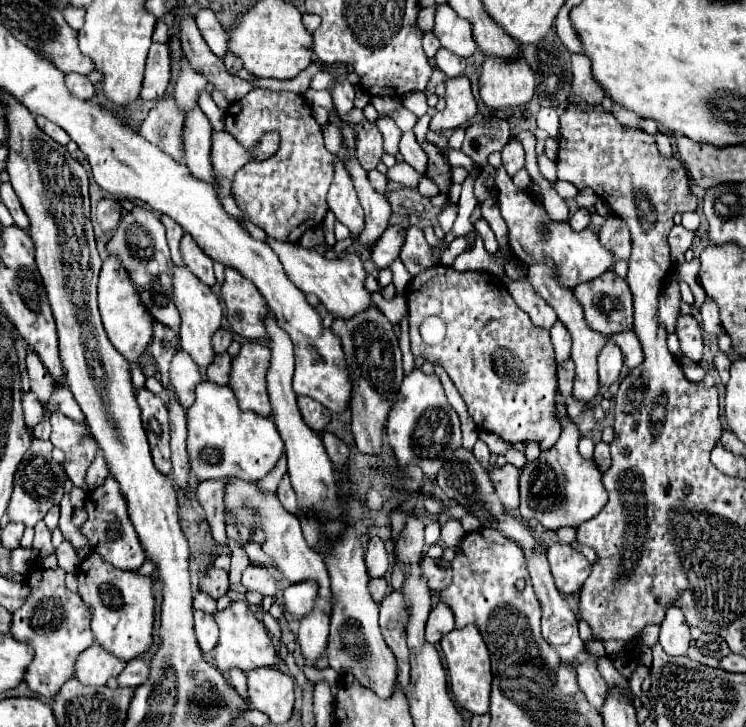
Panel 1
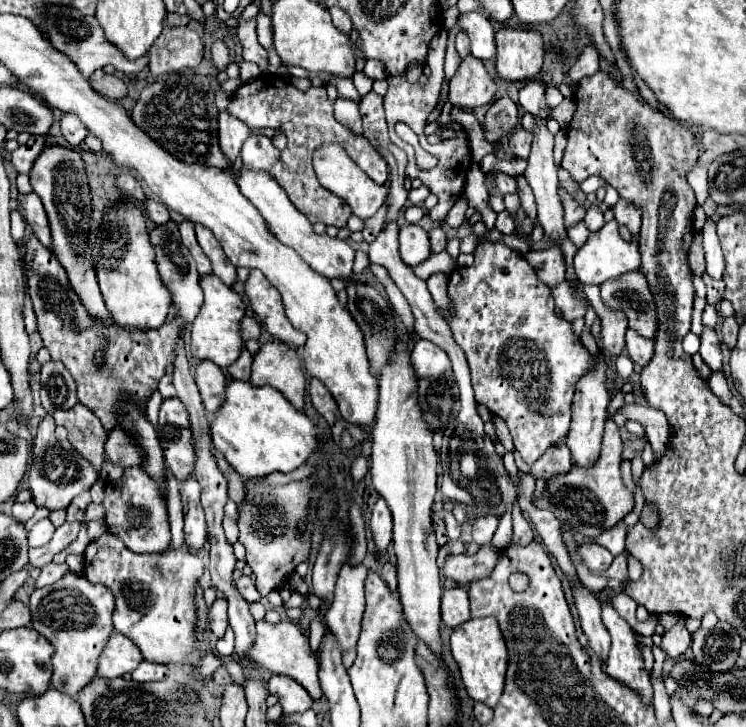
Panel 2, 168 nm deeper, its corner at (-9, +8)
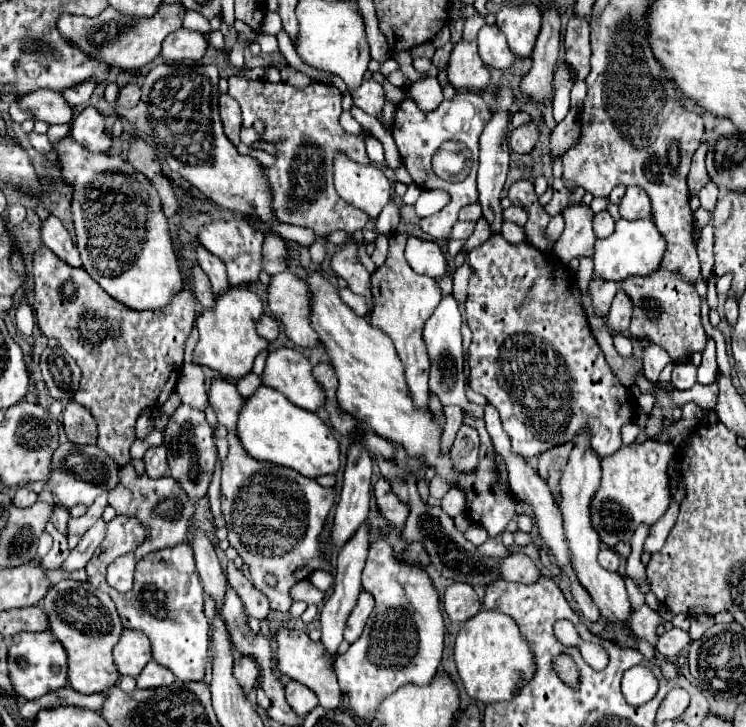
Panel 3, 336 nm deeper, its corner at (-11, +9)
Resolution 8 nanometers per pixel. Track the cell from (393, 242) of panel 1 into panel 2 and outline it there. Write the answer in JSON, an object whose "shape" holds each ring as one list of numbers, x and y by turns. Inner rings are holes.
{"shape":[[403,225,399,233,399,243,401,243,401,259,409,267,423,263,431,255,429,233,419,225]]}

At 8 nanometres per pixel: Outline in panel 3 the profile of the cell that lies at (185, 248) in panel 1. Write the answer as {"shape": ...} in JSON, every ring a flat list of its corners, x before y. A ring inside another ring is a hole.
{"shape":[[237,220,209,222,199,228,199,242,227,266,227,278,231,286,243,286,249,282,257,282,259,272,261,272,261,252,259,250,263,246,263,240,265,240,265,234,261,232,261,228,241,222,241,220,239,222]]}

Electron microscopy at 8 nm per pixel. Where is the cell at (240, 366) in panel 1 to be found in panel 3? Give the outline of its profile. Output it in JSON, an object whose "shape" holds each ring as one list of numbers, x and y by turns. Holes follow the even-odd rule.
{"shape":[[277,348,269,352,263,370,263,384,277,388,295,406,315,412,323,406,323,392,311,374,309,360,293,348]]}

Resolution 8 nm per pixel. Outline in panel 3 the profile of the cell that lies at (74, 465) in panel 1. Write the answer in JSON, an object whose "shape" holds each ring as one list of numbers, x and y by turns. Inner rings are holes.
{"shape":[[69,402,63,410,63,426,67,438,75,444,97,444,97,424,91,414,77,402]]}

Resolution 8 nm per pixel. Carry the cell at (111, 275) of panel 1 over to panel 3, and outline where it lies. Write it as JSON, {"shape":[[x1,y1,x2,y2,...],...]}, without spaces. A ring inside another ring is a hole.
{"shape":[[65,138,57,144,63,160,63,178,75,186,73,192,73,218,77,230,77,248,81,252,83,268,99,286,117,302,131,310,157,310,175,298,183,290,183,278,177,264,177,254,171,244,171,230,167,218,161,212,159,196,151,188,149,180,135,172,129,162,123,162,119,156,93,154,79,146,75,140]]}

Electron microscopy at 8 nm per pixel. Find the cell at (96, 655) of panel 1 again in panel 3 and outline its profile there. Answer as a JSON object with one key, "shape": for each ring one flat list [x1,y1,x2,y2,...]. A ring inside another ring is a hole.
{"shape":[[123,630,121,640,117,642,113,650,113,658,121,676,129,674,137,678,143,666,151,660,149,638,135,630]]}

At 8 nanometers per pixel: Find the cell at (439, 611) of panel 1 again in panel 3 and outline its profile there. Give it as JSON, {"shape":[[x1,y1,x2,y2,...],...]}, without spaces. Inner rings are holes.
{"shape":[[451,584,443,594,443,608,451,622,465,622,481,610,481,600,469,584]]}

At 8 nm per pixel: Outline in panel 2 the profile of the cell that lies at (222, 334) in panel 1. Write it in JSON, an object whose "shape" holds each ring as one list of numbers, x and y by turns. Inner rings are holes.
{"shape":[[245,317,241,321,241,335,243,335,245,341,259,339,259,335,261,335,261,323,255,317]]}

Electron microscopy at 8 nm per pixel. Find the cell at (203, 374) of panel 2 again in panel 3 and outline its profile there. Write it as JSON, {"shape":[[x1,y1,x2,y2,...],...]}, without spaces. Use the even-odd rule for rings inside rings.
{"shape":[[213,378,209,388,209,404,217,414,219,424,225,424,229,428,229,456,223,462,221,474,221,490,225,496,221,510,229,530,227,540,249,566,251,580,255,588,259,588,269,598,269,606,273,610,287,612,293,604,293,600,289,598,289,588,295,582,309,578,313,570,331,568,329,560,319,548,317,538,321,534,325,518,333,508,335,490,325,488,317,484,317,480,301,476,291,468,247,458,247,454,239,446,239,440,235,438,237,414,243,404,243,396,237,392,235,384,223,378],[267,574,273,574,277,578,275,586,267,584]]}

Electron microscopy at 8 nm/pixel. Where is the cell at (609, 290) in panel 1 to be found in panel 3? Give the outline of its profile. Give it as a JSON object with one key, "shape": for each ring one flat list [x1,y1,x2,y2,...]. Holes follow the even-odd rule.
{"shape":[[655,270,649,276,627,278,619,284,621,290,633,302,633,318,631,318,631,336,633,338,649,338,653,344,665,348,673,362,685,362,693,352,703,352,707,334,701,326,701,296,695,286,667,274,667,270]]}

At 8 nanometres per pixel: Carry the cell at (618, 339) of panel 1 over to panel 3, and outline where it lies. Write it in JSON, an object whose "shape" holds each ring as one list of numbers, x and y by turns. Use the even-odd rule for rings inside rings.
{"shape":[[647,344,647,346,641,346,641,362,643,362,645,378,651,382,657,382,661,370,667,366,667,362,671,362,671,358,661,346]]}

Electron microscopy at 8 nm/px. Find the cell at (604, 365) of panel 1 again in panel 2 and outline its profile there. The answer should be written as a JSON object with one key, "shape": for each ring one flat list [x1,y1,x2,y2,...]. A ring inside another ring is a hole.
{"shape":[[584,284,584,291,601,319,601,345,607,355,621,355,625,349,625,331,627,331,627,319,621,311,607,307,600,297,600,289,596,285]]}

